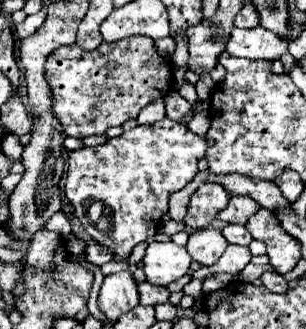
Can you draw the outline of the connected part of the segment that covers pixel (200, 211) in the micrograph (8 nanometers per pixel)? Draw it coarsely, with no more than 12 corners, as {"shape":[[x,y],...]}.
{"shape":[[218,183],[200,185],[184,219],[192,229],[208,227],[228,205]]}

